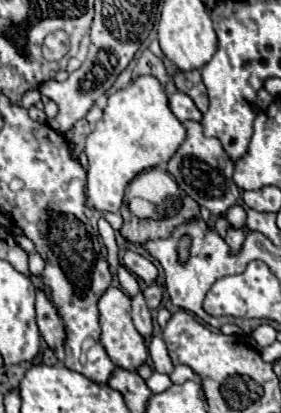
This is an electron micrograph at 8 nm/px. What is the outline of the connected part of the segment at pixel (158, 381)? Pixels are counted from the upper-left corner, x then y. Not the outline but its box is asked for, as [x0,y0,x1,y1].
[146,372,170,394]

